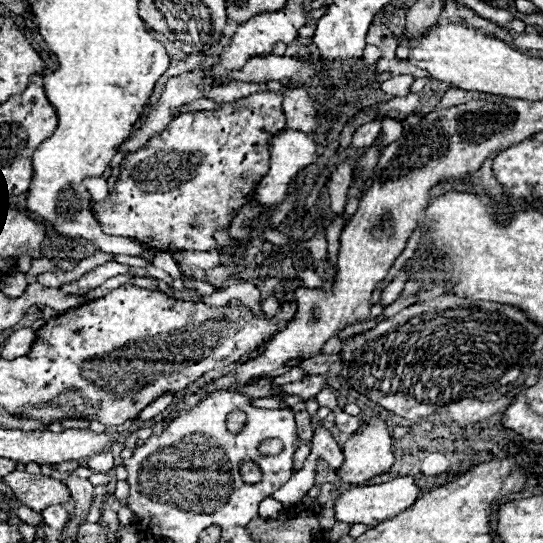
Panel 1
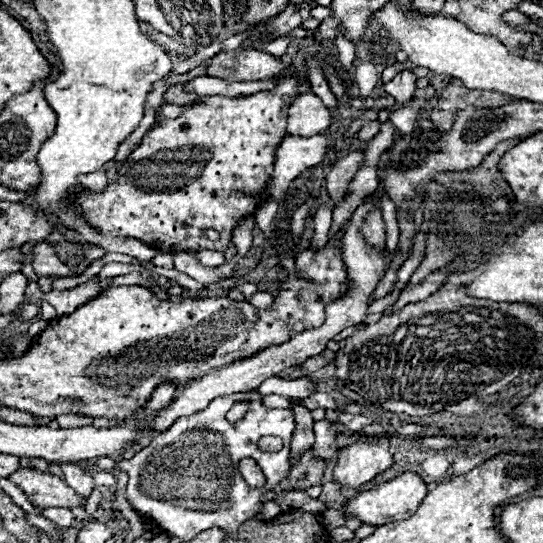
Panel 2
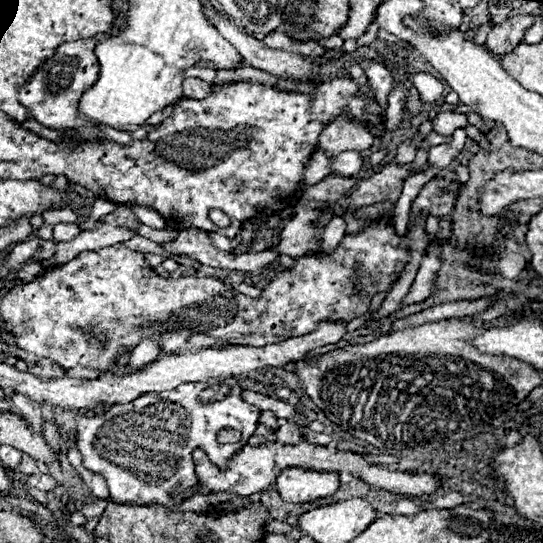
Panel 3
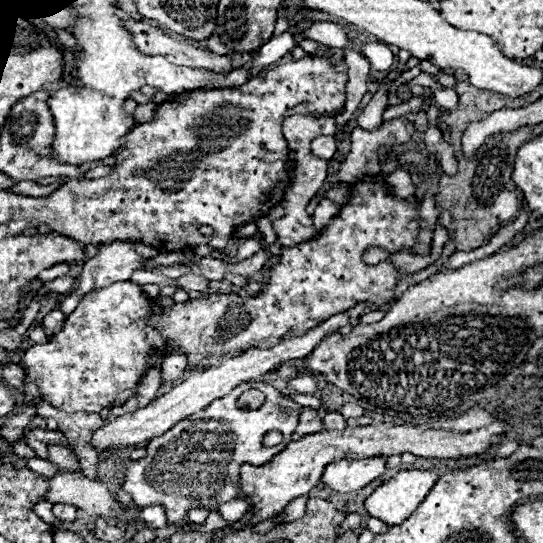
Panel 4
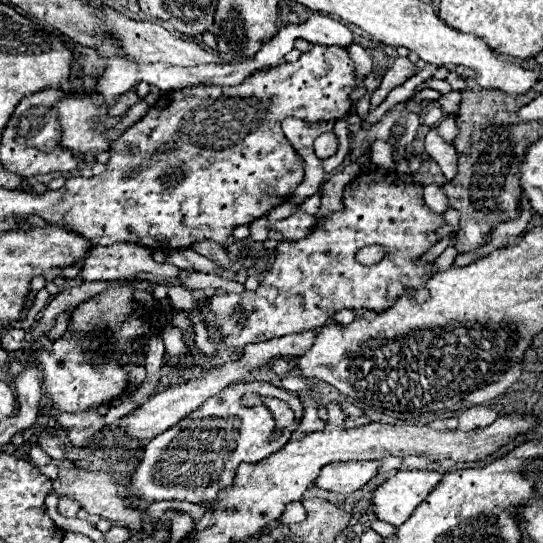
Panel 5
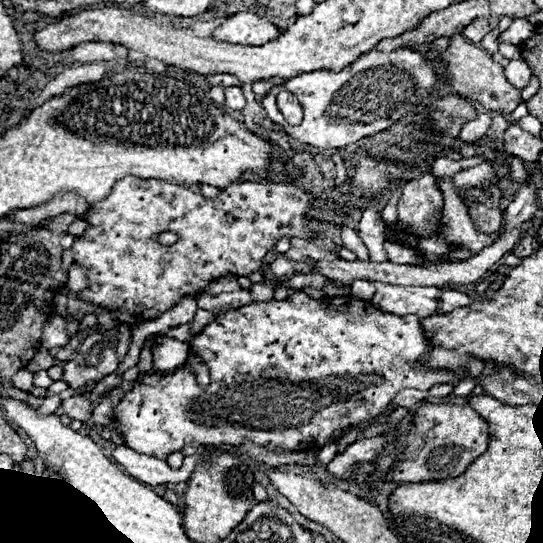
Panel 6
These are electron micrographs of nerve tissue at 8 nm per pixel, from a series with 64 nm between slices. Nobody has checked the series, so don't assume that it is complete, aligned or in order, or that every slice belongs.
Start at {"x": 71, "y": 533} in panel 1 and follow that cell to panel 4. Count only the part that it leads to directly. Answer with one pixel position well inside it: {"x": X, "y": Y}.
{"x": 60, "y": 456}

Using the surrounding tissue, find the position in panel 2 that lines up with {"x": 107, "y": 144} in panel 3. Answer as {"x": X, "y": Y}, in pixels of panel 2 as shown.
{"x": 81, "y": 188}

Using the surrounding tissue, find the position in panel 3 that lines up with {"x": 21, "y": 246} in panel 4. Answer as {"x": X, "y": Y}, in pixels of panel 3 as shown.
{"x": 35, "y": 185}

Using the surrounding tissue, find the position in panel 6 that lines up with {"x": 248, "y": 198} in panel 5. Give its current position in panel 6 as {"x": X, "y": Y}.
{"x": 264, "y": 324}

